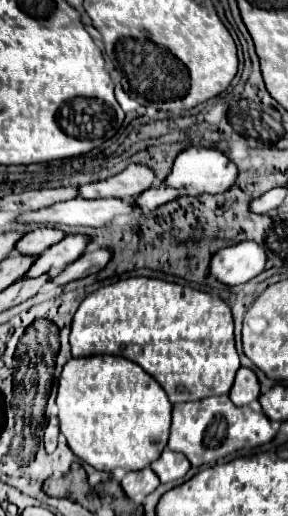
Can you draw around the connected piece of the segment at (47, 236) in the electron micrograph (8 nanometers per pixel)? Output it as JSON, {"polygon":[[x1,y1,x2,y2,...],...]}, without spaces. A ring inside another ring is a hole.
{"polygon":[[38,227,36,231,30,231,26,233,16,249,24,255,32,255,32,257,38,257,42,251,46,251,48,247,52,247,54,243,62,241,66,237,66,233,62,229,56,229,56,227]]}

